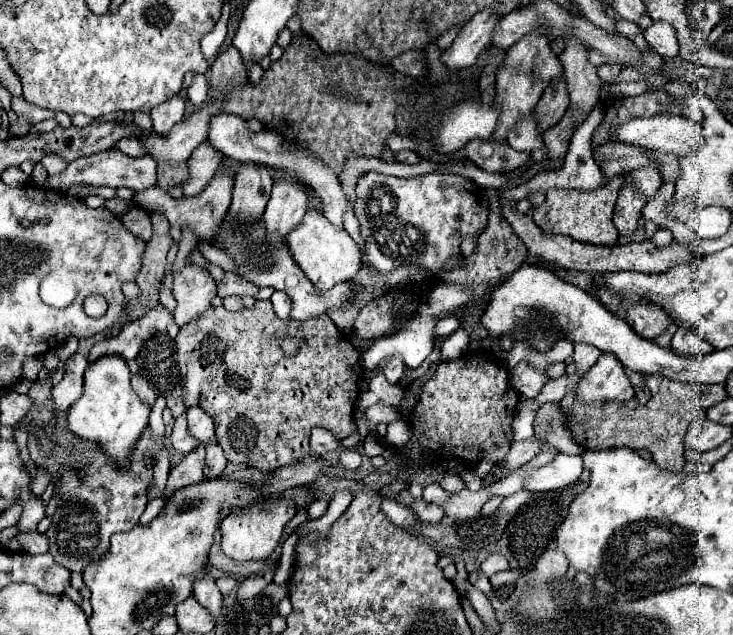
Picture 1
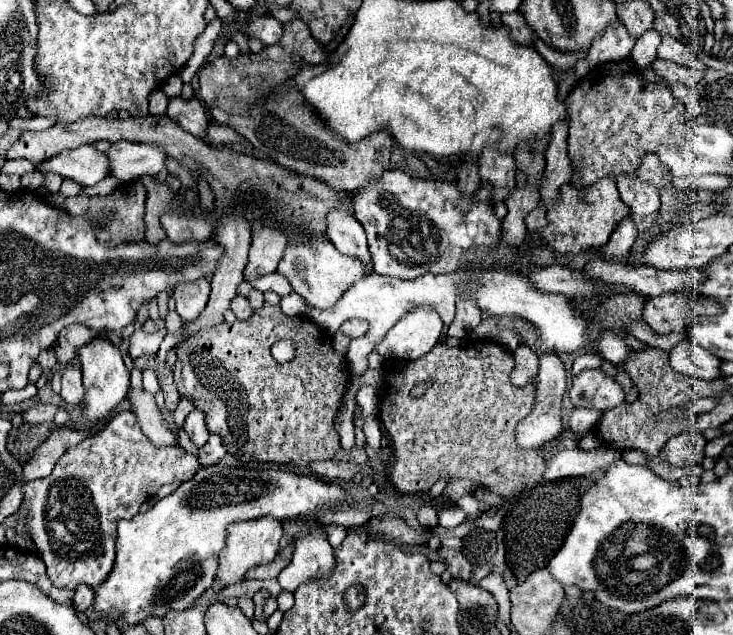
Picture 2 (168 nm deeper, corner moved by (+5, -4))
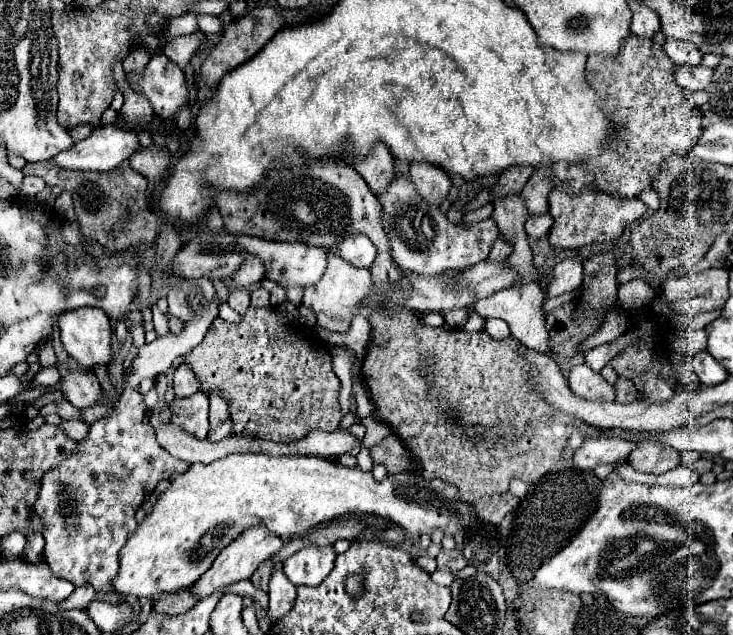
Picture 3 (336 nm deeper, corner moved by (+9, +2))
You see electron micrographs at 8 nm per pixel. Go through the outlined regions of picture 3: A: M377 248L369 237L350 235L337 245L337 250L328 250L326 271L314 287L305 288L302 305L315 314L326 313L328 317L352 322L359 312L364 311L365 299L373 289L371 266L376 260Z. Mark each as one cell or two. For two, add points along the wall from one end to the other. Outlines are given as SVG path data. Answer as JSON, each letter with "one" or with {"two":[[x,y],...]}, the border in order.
{"A":{"two":[[337,250],[350,264],[369,270]]}}

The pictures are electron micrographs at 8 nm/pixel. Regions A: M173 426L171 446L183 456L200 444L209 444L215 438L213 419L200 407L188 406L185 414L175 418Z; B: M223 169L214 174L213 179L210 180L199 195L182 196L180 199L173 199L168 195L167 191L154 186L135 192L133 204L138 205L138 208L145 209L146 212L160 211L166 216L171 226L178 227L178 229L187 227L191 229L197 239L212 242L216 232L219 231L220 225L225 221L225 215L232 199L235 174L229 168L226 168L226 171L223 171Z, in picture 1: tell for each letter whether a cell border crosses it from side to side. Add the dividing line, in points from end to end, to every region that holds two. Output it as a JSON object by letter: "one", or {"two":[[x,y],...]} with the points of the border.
{"A":{"two":[[185,413],[187,429],[201,443]]},"B":"one"}

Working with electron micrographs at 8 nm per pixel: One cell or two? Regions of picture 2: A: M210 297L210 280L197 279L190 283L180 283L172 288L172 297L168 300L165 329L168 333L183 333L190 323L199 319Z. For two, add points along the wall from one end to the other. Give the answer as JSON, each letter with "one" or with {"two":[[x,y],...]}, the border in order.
{"A":{"two":[[172,297],[181,322],[179,331]]}}

